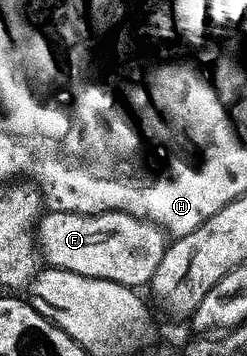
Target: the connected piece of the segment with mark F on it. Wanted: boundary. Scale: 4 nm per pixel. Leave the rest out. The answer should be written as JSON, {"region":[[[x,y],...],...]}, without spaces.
{"region":[[[50,211],[39,221],[36,241],[43,262],[51,268],[135,289],[151,284],[170,246],[165,230],[124,212],[84,216]]]}

